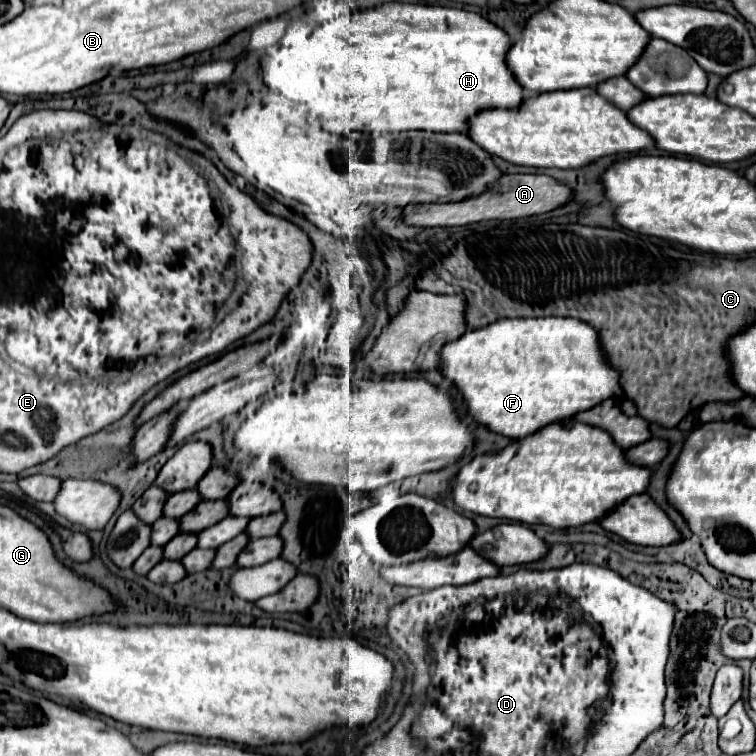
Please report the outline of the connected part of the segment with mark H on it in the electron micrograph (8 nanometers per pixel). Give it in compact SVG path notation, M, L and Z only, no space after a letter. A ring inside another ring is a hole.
M389 2L381 4L371 10L363 12L353 12L349 18L337 18L327 24L319 24L311 30L303 20L291 20L287 34L283 36L281 44L267 48L265 56L261 58L261 68L263 68L263 80L265 84L281 92L283 96L297 100L305 104L321 122L321 126L333 134L351 134L351 132L407 132L407 130L429 130L429 132L467 132L467 122L471 116L475 116L481 110L489 108L519 108L523 102L523 88L515 80L513 72L507 66L507 52L511 48L509 36L483 16L459 8L441 8L441 6L423 6L423 4L399 4L399 2Z

